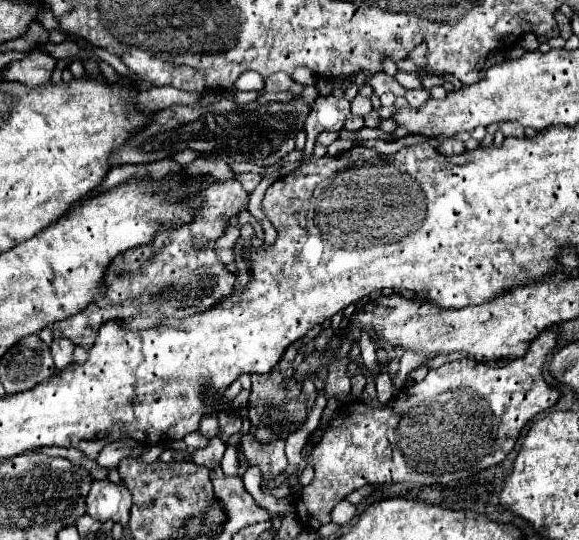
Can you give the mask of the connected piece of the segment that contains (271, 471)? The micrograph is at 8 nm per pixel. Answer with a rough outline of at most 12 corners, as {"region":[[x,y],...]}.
{"region":[[243,433],[249,465],[273,479],[287,469],[285,439],[255,441]]}

